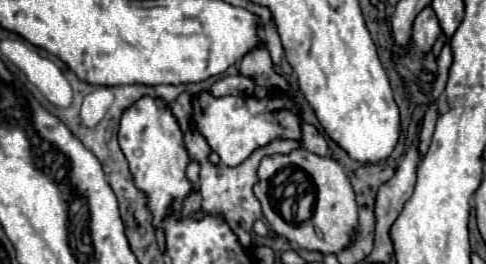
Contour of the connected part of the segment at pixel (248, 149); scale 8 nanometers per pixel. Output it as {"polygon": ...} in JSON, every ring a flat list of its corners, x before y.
{"polygon":[[208,92,192,98,196,128,204,134,210,148,220,156,222,164,238,166,258,148,268,146,274,140,302,140,302,116,294,98,268,96,258,100,254,96,222,96,214,98]]}

